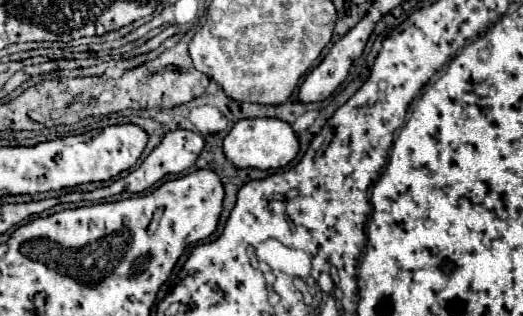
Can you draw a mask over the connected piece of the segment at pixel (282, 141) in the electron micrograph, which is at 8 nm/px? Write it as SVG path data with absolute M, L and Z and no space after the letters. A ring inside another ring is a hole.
M241 119L233 125L223 141L225 157L233 163L243 167L257 167L257 169L279 169L289 165L299 153L299 139L293 127L281 119Z

